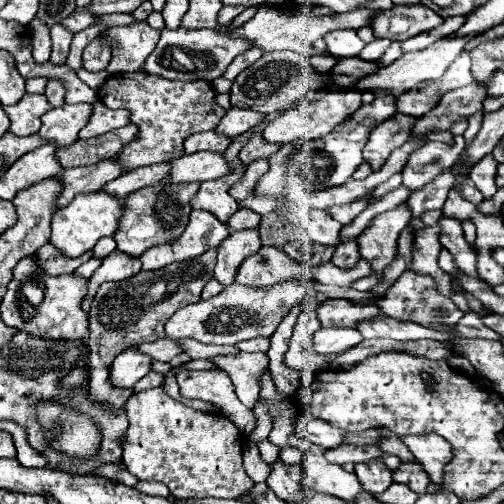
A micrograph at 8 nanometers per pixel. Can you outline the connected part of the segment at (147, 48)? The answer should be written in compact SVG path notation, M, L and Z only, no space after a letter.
M134 22L130 26L108 28L106 38L114 44L114 54L112 54L112 58L106 68L107 72L114 75L142 70L142 64L144 64L146 56L154 50L154 46L158 42L158 36L160 36L160 32L154 30L154 28L148 28L146 22Z

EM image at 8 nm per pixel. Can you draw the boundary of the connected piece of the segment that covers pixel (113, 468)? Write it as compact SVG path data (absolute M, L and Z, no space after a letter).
M104 464L96 470L96 475L104 476L130 487L134 487L139 481L136 476L130 474L123 464Z

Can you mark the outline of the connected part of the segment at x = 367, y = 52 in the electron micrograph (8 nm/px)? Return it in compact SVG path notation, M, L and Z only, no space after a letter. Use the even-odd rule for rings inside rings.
M374 40L374 42L366 44L366 48L360 52L360 58L364 58L364 60L380 60L388 46L390 46L390 40Z

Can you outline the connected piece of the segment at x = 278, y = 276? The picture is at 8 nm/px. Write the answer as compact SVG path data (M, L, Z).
M262 246L258 254L244 260L236 274L236 282L250 288L270 288L286 280L302 280L308 282L312 290L316 288L314 278L286 252L274 246Z

